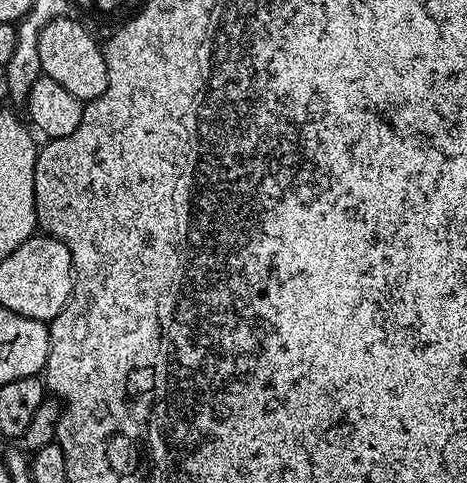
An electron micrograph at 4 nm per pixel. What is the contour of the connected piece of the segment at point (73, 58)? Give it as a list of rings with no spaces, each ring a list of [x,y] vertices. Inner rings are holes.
[[[71,17],[54,18],[49,20],[49,24],[45,24],[45,28],[41,28],[41,36],[37,40],[37,52],[41,56],[41,68],[44,75],[57,80],[57,84],[61,84],[61,88],[66,88],[72,96],[77,96],[86,104],[97,96],[101,96],[101,92],[105,92],[107,87],[107,65],[105,64],[101,42],[98,42],[77,19]]]

